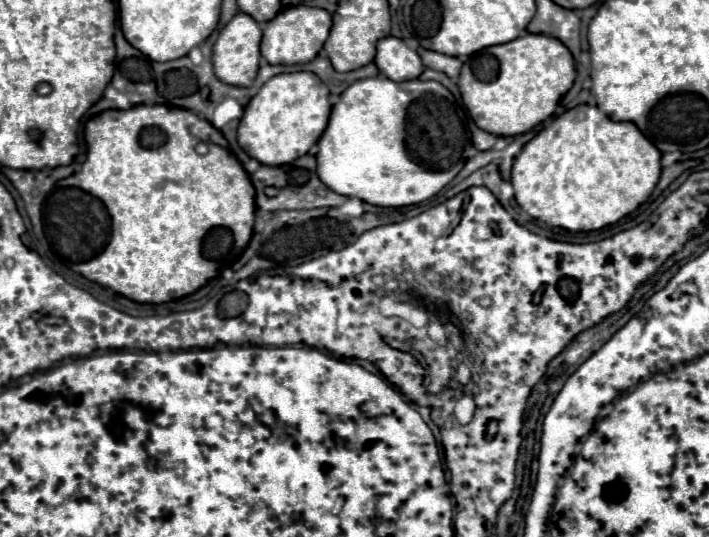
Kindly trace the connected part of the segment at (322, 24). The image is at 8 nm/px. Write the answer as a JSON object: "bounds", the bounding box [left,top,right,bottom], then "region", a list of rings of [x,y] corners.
{"bounds":[262,6,332,64],"region":[[[292,6],[282,10],[274,20],[266,22],[262,38],[262,56],[270,64],[306,64],[322,50],[332,28],[330,12],[312,6]]]}

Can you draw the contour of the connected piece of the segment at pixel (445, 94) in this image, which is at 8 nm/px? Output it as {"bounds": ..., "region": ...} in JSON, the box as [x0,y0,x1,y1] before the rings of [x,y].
{"bounds":[316,76,470,206],"region":[[[374,76],[374,78],[362,78],[356,80],[352,86],[348,86],[342,94],[340,94],[340,102],[332,108],[330,114],[330,122],[328,128],[324,130],[322,138],[318,140],[318,148],[320,152],[316,154],[318,160],[318,172],[320,172],[320,180],[324,180],[324,184],[328,184],[328,188],[332,188],[338,194],[344,196],[354,196],[360,198],[368,204],[374,206],[410,206],[410,204],[418,204],[424,202],[428,198],[432,198],[436,192],[440,192],[448,182],[454,180],[454,176],[462,170],[464,166],[464,148],[470,144],[470,136],[468,136],[468,128],[464,124],[464,120],[458,116],[458,108],[456,108],[456,100],[450,94],[448,88],[444,88],[440,82],[434,80],[408,80],[408,82],[394,82],[388,80],[386,76]]]}

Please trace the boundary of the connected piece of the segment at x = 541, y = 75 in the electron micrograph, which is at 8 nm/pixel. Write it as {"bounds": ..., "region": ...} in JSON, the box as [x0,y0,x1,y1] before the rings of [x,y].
{"bounds":[458,34,576,136],"region":[[[526,34],[512,42],[490,46],[486,52],[498,60],[496,78],[492,82],[480,82],[472,72],[472,64],[466,62],[460,72],[458,88],[476,126],[494,136],[516,136],[542,124],[554,114],[560,98],[572,88],[576,78],[570,50],[552,36]]]}

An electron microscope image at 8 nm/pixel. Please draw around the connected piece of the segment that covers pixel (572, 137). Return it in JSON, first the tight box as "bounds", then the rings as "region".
{"bounds":[512,106,660,232],"region":[[[576,106],[542,128],[516,156],[512,166],[512,186],[516,202],[532,218],[570,232],[600,230],[634,212],[652,194],[660,178],[660,150],[632,122],[614,122],[596,106]]]}

